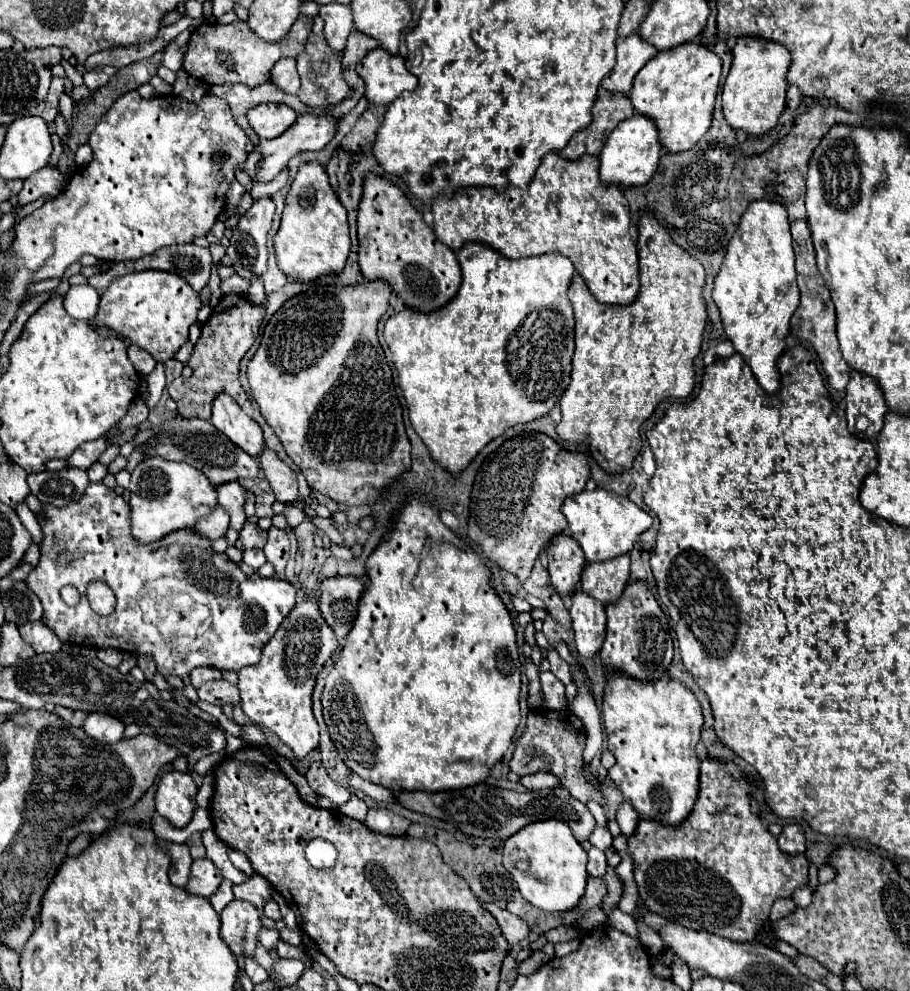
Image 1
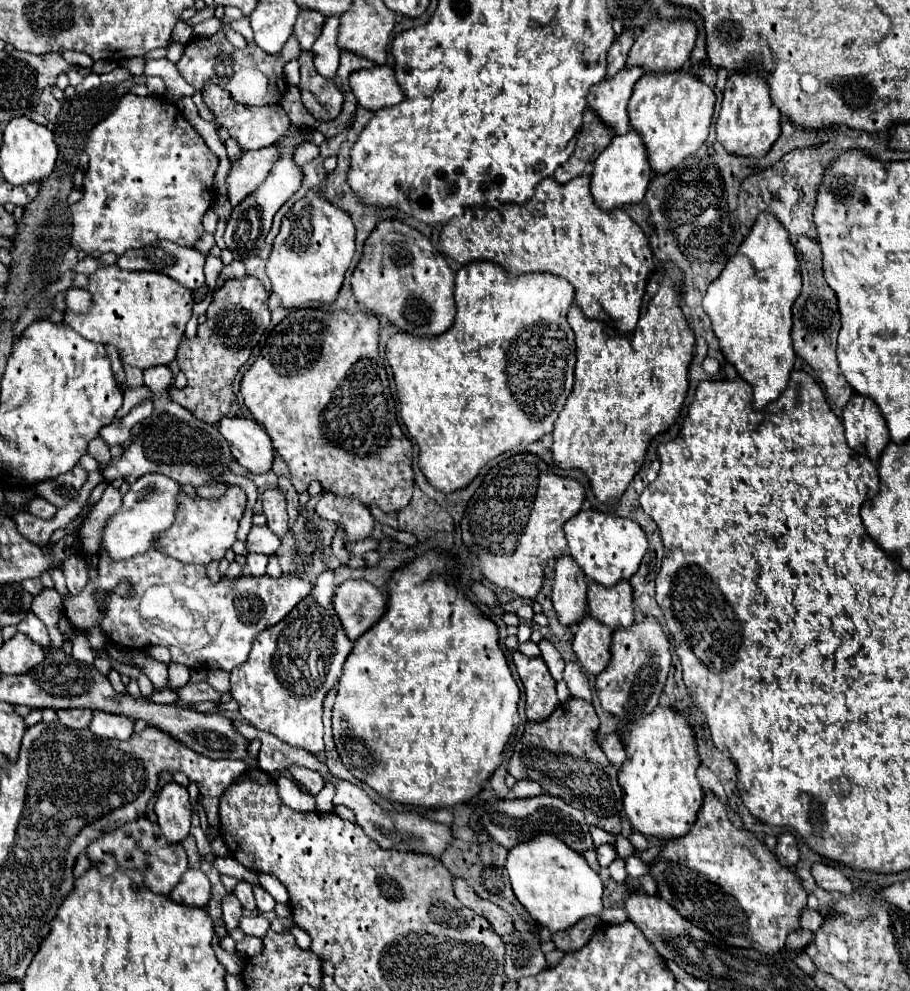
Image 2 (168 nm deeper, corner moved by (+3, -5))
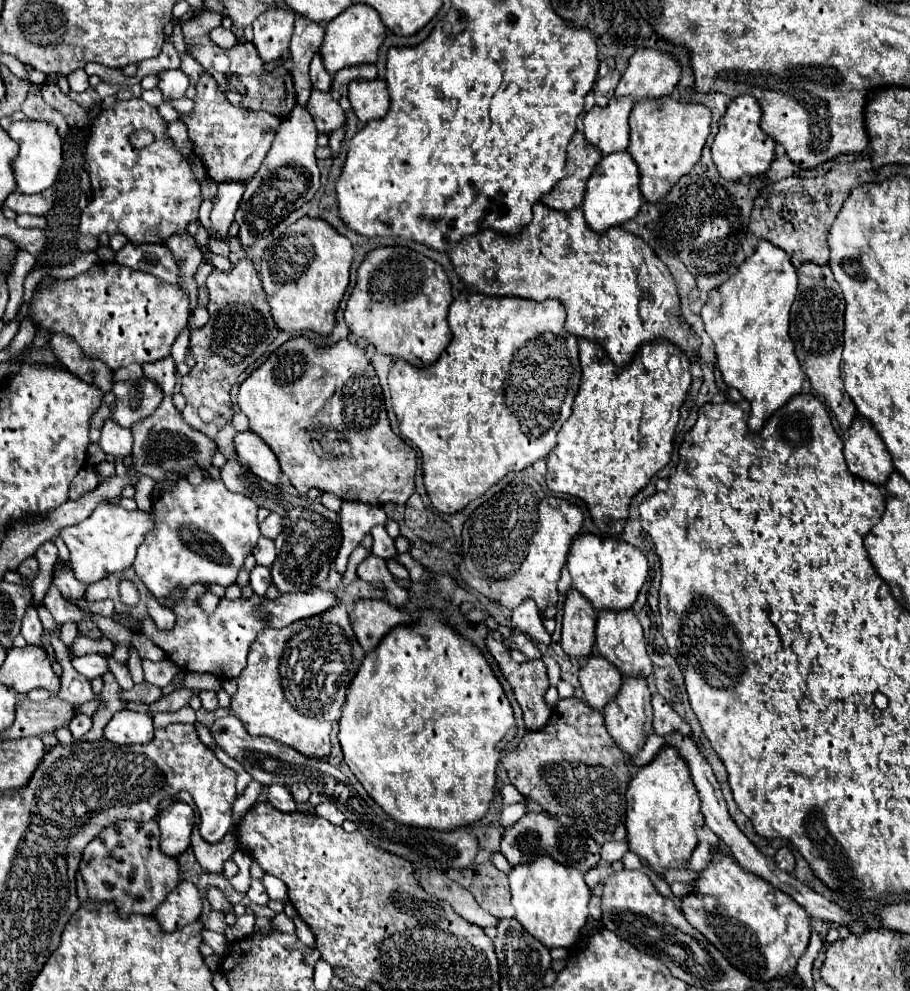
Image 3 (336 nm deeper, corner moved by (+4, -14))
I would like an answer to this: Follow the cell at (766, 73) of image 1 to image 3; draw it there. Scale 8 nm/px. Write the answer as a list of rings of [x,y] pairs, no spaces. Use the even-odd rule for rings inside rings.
[[[742,95],[728,103],[726,113],[718,121],[718,133],[712,143],[712,159],[724,179],[738,181],[742,177],[762,175],[770,169],[770,163],[774,161],[776,141],[762,131],[760,119],[762,109],[752,95]]]

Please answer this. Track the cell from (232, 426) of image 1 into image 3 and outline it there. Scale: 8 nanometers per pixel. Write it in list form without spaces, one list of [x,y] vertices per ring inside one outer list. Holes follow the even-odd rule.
[[[242,431],[234,435],[234,449],[236,449],[236,459],[248,467],[256,477],[268,481],[268,483],[278,483],[280,479],[280,465],[272,449],[254,433],[254,431]]]

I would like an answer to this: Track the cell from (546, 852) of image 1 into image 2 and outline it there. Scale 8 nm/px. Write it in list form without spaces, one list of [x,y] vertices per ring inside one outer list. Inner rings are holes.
[[[541,834],[541,838],[523,842],[521,846],[509,850],[505,868],[509,872],[517,900],[525,906],[531,918],[539,926],[545,926],[551,934],[571,928],[585,916],[599,916],[603,910],[603,884],[599,874],[589,868],[587,860],[581,854],[569,850],[569,846],[565,846],[551,834]]]

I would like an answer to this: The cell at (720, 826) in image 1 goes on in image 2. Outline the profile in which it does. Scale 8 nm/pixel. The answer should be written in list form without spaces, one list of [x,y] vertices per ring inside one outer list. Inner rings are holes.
[[[715,794],[705,796],[691,832],[663,846],[651,874],[659,882],[657,894],[685,920],[731,946],[775,954],[785,948],[787,934],[801,930],[807,892],[797,874],[783,868],[775,854],[751,832],[735,828]]]

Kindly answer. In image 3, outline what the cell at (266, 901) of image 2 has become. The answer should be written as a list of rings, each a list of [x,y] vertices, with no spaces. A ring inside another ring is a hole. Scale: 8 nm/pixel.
[[[252,881],[252,885],[250,885],[250,889],[248,889],[248,899],[252,901],[252,903],[256,903],[256,905],[268,905],[268,895],[266,895],[266,889],[264,889],[264,885],[260,883],[260,881]]]

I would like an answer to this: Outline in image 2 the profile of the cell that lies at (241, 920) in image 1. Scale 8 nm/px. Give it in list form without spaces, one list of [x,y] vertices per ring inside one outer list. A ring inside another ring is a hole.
[[[227,894],[227,896],[223,896],[223,900],[221,900],[221,908],[223,908],[223,920],[225,920],[225,924],[227,924],[227,930],[229,930],[229,932],[235,930],[239,918],[241,918],[241,910],[243,910],[241,902],[237,900],[235,894]]]

